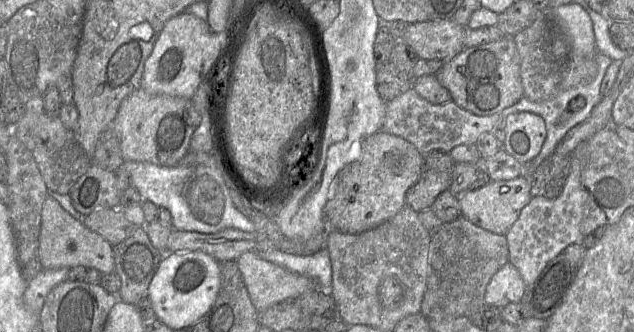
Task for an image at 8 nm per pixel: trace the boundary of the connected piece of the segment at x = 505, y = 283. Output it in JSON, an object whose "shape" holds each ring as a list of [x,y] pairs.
{"shape":[[[507,262],[491,278],[485,291],[485,305],[502,308],[509,303],[519,303],[526,285],[514,265]]]}

